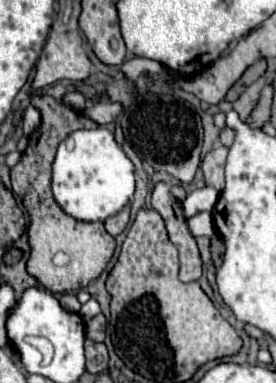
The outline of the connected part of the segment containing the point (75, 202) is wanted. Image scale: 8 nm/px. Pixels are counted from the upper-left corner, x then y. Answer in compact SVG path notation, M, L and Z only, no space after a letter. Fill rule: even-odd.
M80 129L58 145L52 165L52 193L70 217L86 223L104 223L132 201L134 189L134 165L108 129Z

